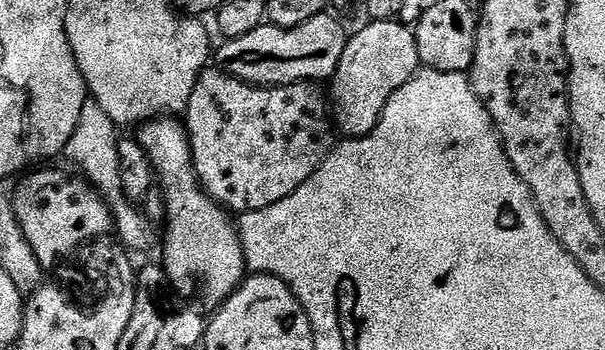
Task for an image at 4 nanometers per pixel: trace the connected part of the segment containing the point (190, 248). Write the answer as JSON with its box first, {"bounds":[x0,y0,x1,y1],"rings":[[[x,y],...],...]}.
{"bounds":[135,121,247,309],"rings":[[[150,121],[140,124],[135,138],[141,143],[153,166],[154,176],[165,182],[165,260],[163,266],[169,282],[182,296],[197,295],[216,309],[230,299],[247,278],[245,254],[238,228],[229,218],[230,212],[217,203],[201,187],[193,168],[193,154],[189,144],[189,132],[177,121]]]}

